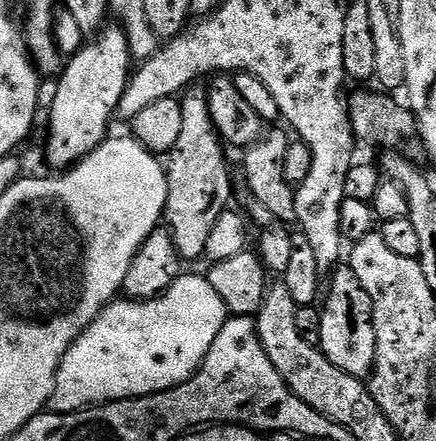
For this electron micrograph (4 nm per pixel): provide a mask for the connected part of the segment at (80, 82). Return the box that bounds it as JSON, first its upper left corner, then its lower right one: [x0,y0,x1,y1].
[46,26,132,173]

